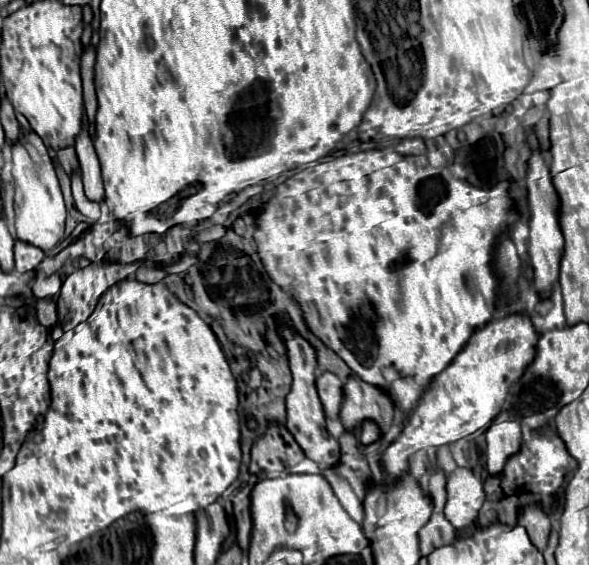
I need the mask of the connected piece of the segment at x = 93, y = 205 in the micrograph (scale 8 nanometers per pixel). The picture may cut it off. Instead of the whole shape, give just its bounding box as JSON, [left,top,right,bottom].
[71,172,99,220]

